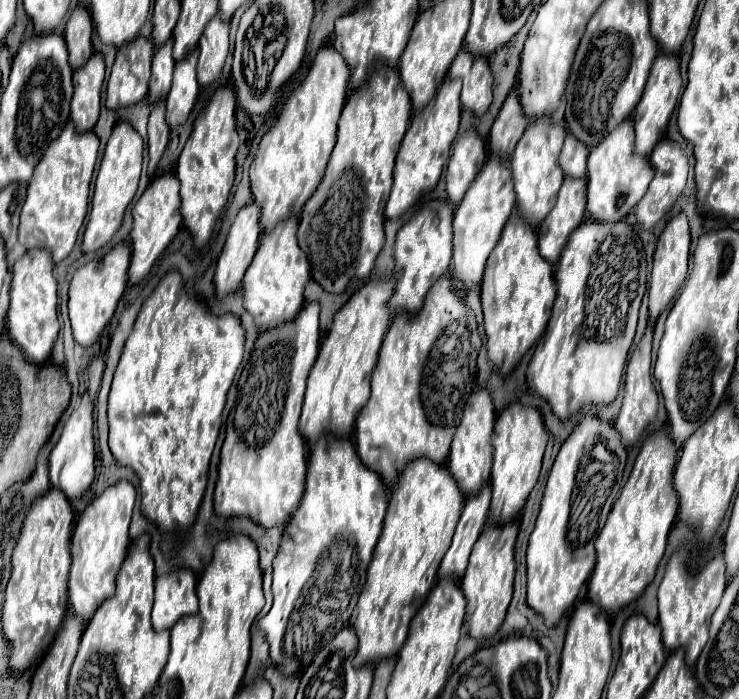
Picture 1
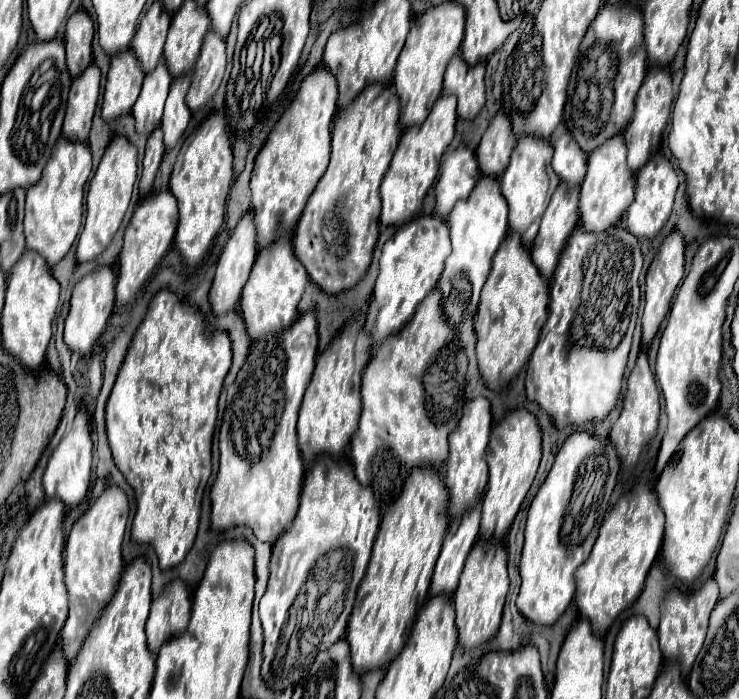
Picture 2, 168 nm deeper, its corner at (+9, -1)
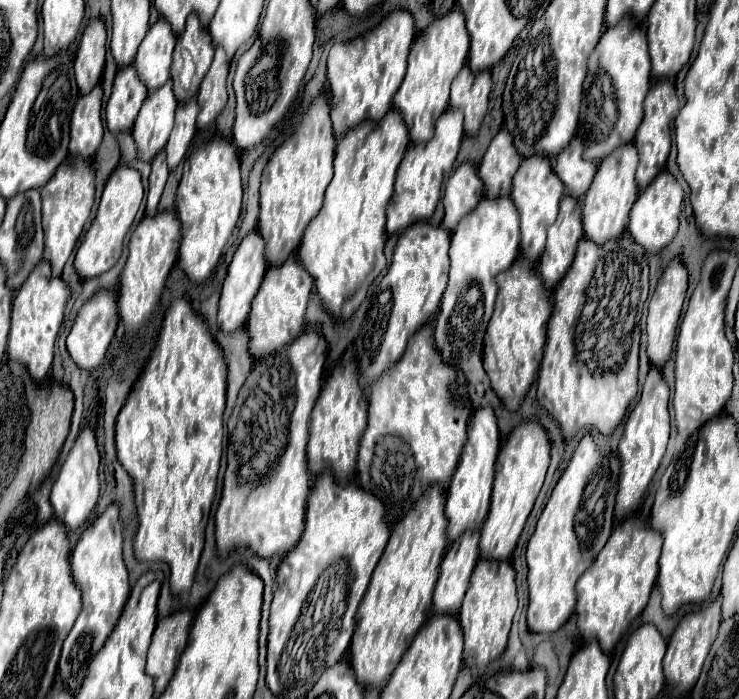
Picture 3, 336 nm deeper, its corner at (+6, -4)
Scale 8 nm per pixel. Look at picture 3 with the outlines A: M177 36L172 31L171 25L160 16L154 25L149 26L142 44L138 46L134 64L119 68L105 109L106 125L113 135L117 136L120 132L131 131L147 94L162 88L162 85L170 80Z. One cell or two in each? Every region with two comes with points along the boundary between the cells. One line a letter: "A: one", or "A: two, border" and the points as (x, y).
A: two, border (133, 64), (137, 75), (144, 83), (148, 93)

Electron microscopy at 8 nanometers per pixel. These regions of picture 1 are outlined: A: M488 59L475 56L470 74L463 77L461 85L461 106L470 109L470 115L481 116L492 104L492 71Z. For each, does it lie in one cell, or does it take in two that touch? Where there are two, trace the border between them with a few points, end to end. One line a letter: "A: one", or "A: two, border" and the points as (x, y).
A: one

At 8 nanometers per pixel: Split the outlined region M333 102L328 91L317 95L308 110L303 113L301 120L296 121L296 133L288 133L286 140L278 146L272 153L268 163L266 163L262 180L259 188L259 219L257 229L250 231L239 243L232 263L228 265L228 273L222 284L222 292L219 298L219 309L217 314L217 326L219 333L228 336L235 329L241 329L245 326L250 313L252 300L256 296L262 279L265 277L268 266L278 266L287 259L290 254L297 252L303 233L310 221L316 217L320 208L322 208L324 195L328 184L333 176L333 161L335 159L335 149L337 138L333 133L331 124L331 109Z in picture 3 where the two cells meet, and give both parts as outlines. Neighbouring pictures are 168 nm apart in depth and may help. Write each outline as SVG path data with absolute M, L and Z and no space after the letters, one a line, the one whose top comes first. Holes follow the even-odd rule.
M328 91L317 95L308 110L303 113L301 120L296 121L296 133L288 133L286 140L272 153L266 163L259 188L259 219L257 230L265 242L265 259L269 266L278 266L287 259L290 254L297 252L303 233L310 221L316 217L322 208L324 195L333 176L333 161L337 138L333 133L331 124L331 109L333 102Z
M257 229L250 231L241 240L234 253L232 263L227 267L228 273L222 284L222 292L219 298L217 326L219 327L219 333L223 335L224 332L224 336L228 336L235 329L241 329L247 323L252 300L256 296L269 266L265 259L265 242Z

